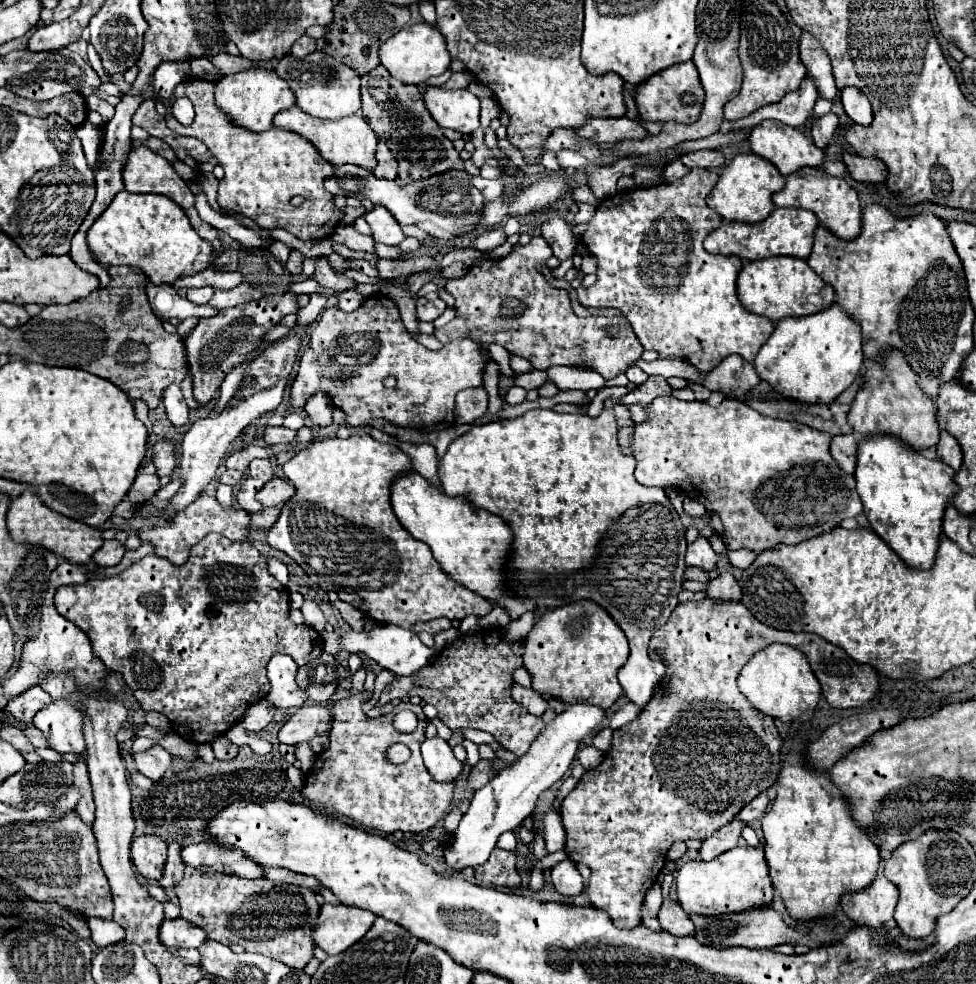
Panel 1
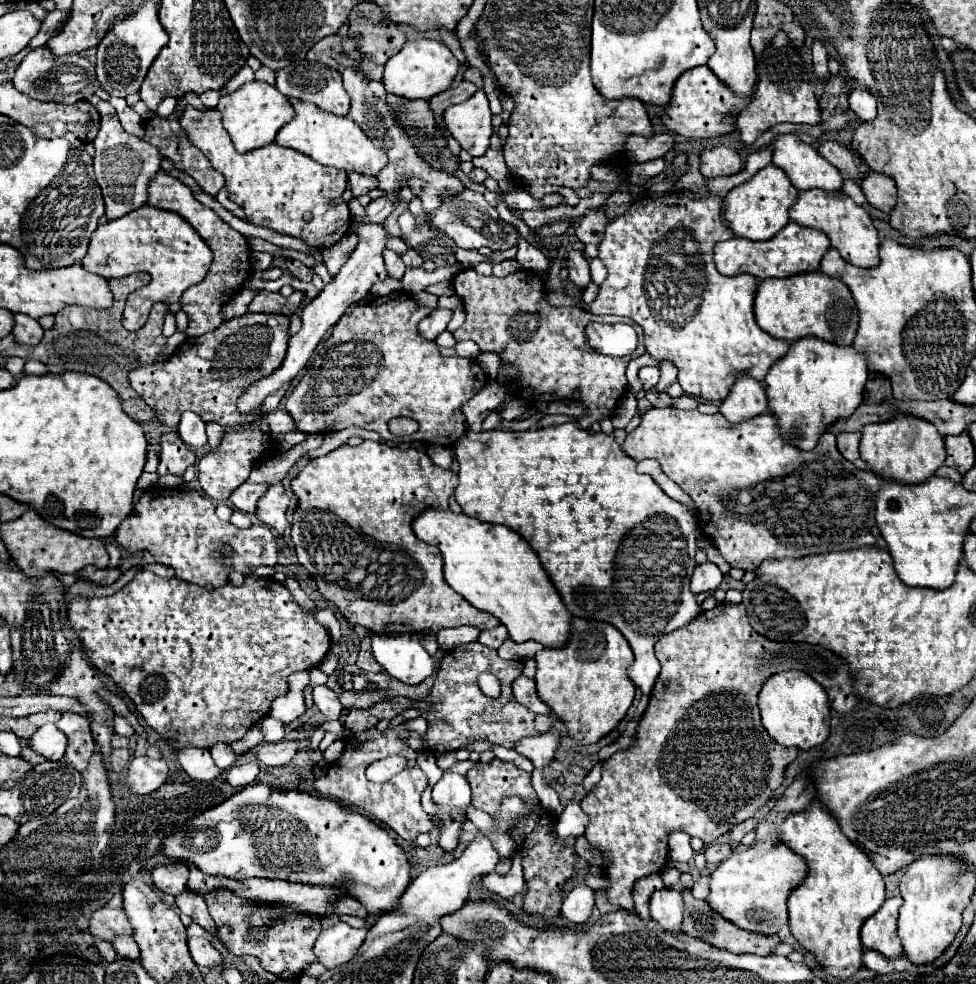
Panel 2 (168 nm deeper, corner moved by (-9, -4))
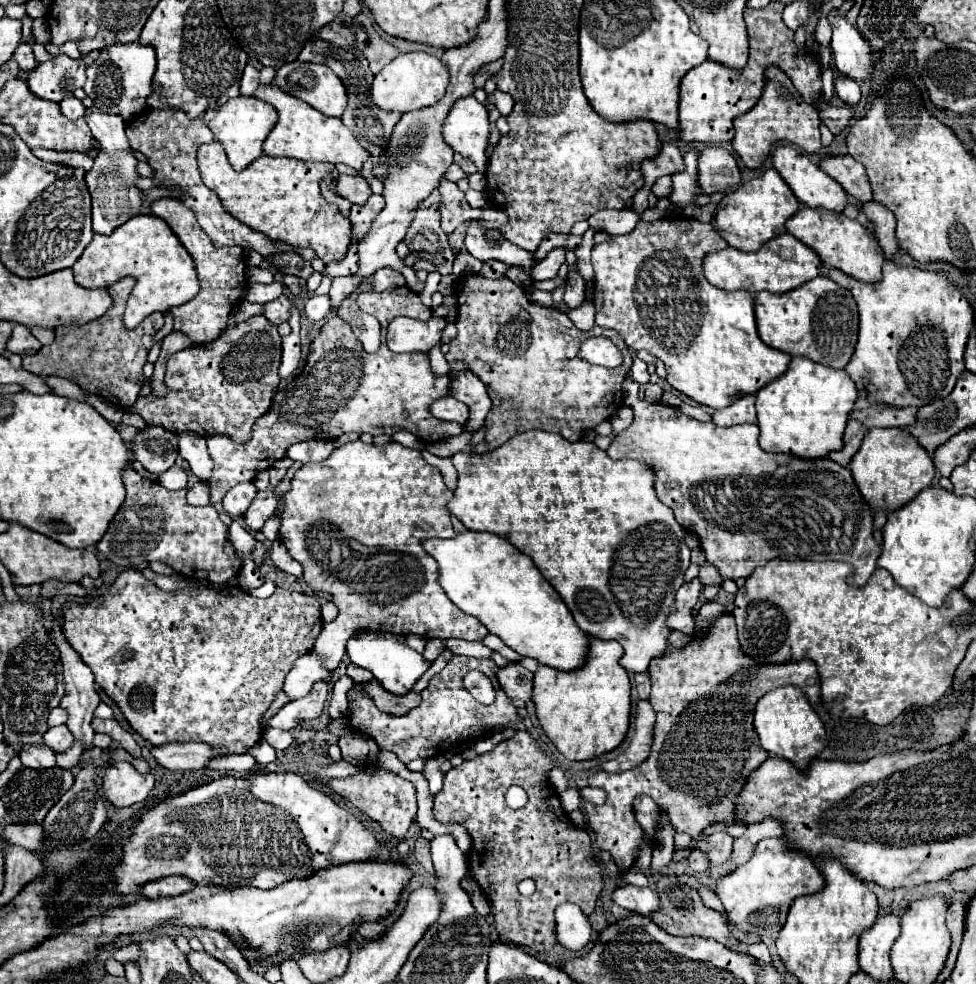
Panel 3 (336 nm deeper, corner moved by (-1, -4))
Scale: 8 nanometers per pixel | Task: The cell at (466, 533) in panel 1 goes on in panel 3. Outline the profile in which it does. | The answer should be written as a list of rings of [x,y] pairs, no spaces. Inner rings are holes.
[[[465,530],[455,534],[455,538],[427,538],[423,540],[423,548],[437,560],[439,564],[439,584],[465,614],[481,620],[487,630],[499,636],[509,648],[513,648],[521,656],[531,656],[539,660],[539,664],[551,664],[557,670],[573,670],[579,668],[587,656],[587,634],[575,624],[569,608],[563,604],[561,596],[547,584],[541,576],[533,560],[519,552],[507,538],[501,538],[491,532],[473,532]]]

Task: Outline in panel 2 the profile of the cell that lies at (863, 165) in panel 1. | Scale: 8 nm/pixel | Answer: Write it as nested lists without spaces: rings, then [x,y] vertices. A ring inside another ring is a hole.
[[[869,172],[869,176],[863,178],[861,182],[863,194],[867,198],[867,202],[881,210],[881,212],[891,212],[895,208],[897,202],[897,188],[893,184],[893,180],[889,176],[877,174],[877,172]]]

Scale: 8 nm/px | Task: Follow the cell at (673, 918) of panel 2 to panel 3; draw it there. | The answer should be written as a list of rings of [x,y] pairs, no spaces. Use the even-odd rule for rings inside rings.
[[[639,886],[616,888],[613,894],[611,894],[611,898],[619,906],[623,906],[623,908],[635,912],[635,914],[643,914],[643,916],[649,916],[649,914],[653,914],[659,908],[657,892],[653,892],[647,886],[645,888],[639,888]]]

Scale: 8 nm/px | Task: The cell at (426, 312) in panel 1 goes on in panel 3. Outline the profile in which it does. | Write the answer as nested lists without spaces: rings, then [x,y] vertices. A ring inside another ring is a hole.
[[[431,316],[425,322],[415,318],[395,318],[389,324],[387,346],[393,352],[429,352],[441,338],[445,324],[445,318],[437,316]]]

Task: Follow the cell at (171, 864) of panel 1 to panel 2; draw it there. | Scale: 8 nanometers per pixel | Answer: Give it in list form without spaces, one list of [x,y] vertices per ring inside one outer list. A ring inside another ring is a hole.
[[[185,890],[185,892],[179,894],[175,900],[177,900],[177,908],[179,908],[181,914],[187,914],[195,924],[199,924],[201,928],[205,928],[207,932],[213,934],[213,930],[217,928],[217,924],[213,924],[211,914],[209,914],[209,910],[207,910],[207,904],[205,904],[203,896]]]

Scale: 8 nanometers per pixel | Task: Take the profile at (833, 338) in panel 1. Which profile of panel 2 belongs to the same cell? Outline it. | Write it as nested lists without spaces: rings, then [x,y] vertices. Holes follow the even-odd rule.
[[[801,338],[789,346],[787,356],[777,360],[765,376],[769,412],[777,418],[783,436],[795,434],[795,446],[813,450],[831,424],[849,418],[863,402],[867,376],[867,358],[857,356],[853,346],[843,348],[819,338]]]

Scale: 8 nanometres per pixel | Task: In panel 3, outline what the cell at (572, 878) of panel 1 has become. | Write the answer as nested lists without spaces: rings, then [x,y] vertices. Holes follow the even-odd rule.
[[[565,902],[555,908],[557,920],[557,940],[569,950],[581,950],[591,938],[591,924],[589,918],[583,914],[577,904]]]

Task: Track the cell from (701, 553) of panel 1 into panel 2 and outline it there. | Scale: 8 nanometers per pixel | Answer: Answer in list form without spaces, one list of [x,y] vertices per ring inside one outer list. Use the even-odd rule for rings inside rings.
[[[707,562],[707,564],[701,564],[701,566],[695,568],[695,572],[693,572],[693,576],[691,576],[689,590],[691,590],[693,594],[715,592],[715,590],[719,588],[721,580],[723,580],[721,570],[719,570],[715,564]]]

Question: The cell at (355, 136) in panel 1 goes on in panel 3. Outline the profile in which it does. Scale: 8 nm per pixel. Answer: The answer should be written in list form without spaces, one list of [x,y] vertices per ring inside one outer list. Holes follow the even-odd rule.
[[[259,86],[253,94],[259,100],[275,106],[279,112],[279,120],[267,140],[263,142],[263,152],[269,156],[287,156],[303,162],[331,162],[331,164],[347,164],[353,170],[361,170],[363,162],[369,158],[369,152],[359,146],[355,136],[347,130],[341,118],[331,118],[309,106],[307,102],[279,90],[277,86]]]

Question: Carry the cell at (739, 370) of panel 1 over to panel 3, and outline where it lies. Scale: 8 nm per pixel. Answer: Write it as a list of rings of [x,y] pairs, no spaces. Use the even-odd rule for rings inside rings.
[[[743,394],[739,396],[731,406],[717,410],[713,414],[713,422],[717,426],[735,426],[735,424],[745,424],[745,422],[755,422],[755,396],[753,394]]]

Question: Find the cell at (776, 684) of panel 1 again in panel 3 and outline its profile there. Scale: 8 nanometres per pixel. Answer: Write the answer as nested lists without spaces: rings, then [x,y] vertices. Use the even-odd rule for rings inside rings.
[[[785,684],[783,688],[773,688],[767,696],[761,696],[755,706],[755,732],[759,734],[761,746],[779,758],[791,760],[799,768],[807,768],[825,746],[825,728],[817,712],[811,708],[809,700],[799,692],[799,688]]]

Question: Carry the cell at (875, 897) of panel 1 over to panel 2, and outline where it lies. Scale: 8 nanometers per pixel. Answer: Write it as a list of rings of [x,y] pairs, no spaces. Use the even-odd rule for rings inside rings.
[[[901,896],[887,898],[885,904],[865,920],[861,928],[861,940],[867,950],[875,950],[885,958],[903,956],[903,948],[897,936],[897,916],[901,902]]]

